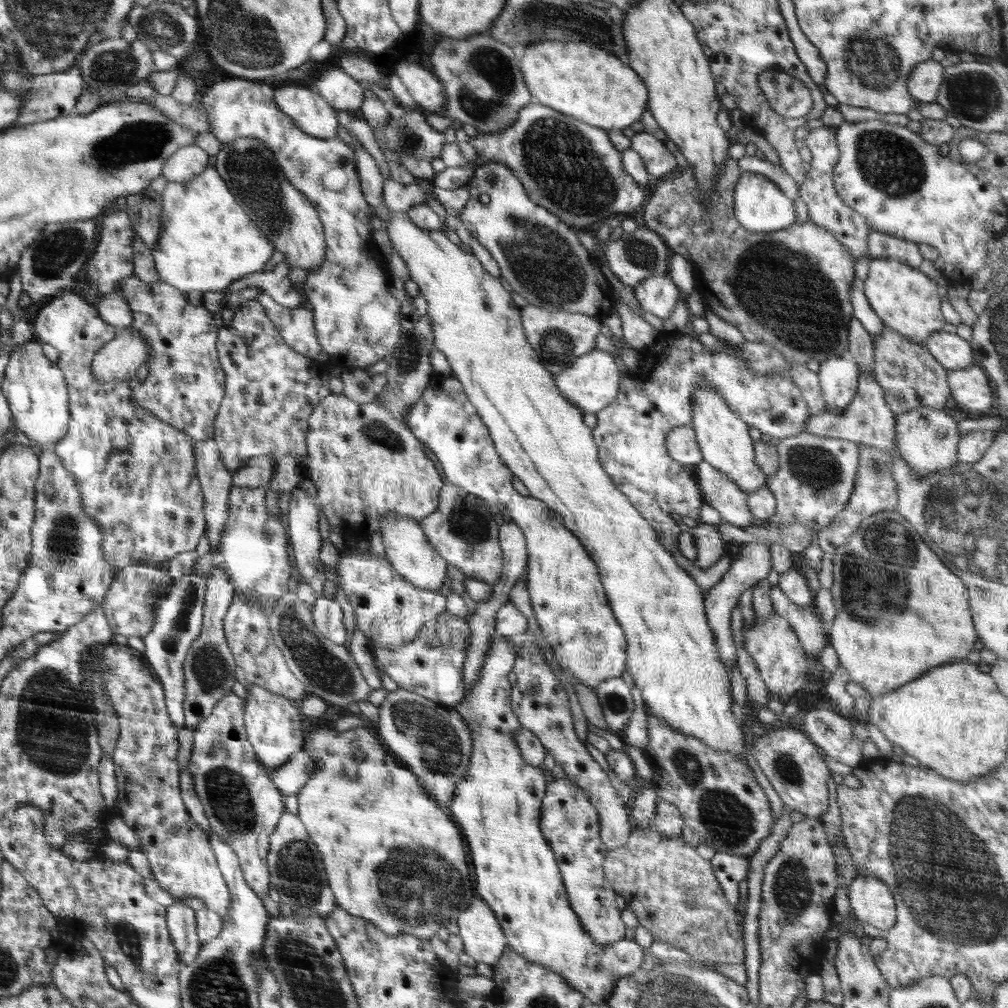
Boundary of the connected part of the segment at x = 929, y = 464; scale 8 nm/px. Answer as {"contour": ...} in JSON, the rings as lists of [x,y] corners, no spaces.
{"contour":[[[922,407],[897,415],[895,434],[902,459],[906,465],[910,465],[910,471],[918,479],[930,478],[930,473],[949,467],[957,461],[957,447],[962,438],[958,419],[946,414],[943,409]]]}

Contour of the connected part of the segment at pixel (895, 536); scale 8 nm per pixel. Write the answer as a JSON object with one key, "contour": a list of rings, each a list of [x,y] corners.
{"contour":[[[895,510],[881,511],[864,518],[860,521],[858,530],[852,536],[849,536],[842,546],[836,548],[836,554],[833,558],[833,583],[829,590],[834,599],[834,606],[836,606],[836,616],[827,626],[829,646],[834,647],[839,664],[848,671],[850,680],[862,685],[872,698],[900,688],[903,684],[925,675],[929,669],[966,660],[969,653],[973,651],[976,640],[978,640],[974,621],[972,620],[972,612],[970,612],[967,586],[964,581],[956,576],[945,562],[938,558],[933,548],[922,542],[921,536],[915,531],[912,524]]]}

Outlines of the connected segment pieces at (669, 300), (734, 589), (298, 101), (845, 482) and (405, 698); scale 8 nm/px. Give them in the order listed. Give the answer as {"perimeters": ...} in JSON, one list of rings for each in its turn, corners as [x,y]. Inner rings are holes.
{"perimeters":[[[[668,275],[648,277],[633,289],[640,307],[663,319],[672,314],[681,298],[679,288]]],[[[750,542],[742,544],[741,556],[732,560],[726,574],[722,576],[720,582],[704,596],[704,609],[706,609],[706,619],[710,629],[714,631],[715,646],[720,651],[720,660],[724,663],[724,667],[732,674],[733,665],[738,660],[736,648],[733,642],[732,626],[732,609],[737,607],[738,598],[744,590],[750,590],[756,586],[758,582],[762,582],[768,573],[772,570],[772,562],[770,562],[770,542]]],[[[282,83],[272,88],[274,102],[296,126],[316,138],[329,139],[338,132],[337,110],[312,87],[298,83]]],[[[808,433],[782,439],[782,442],[776,446],[780,461],[778,472],[774,476],[768,476],[765,480],[765,486],[772,492],[776,504],[775,514],[769,518],[770,523],[774,525],[806,524],[806,526],[814,528],[817,535],[820,530],[824,530],[832,521],[836,520],[848,505],[856,486],[856,474],[858,474],[858,464],[860,464],[858,447],[850,440]]],[[[400,687],[388,691],[379,708],[380,719],[375,734],[384,740],[385,746],[401,764],[418,776],[423,788],[439,803],[439,807],[448,810],[472,755],[472,738],[466,720],[453,707]]]]}

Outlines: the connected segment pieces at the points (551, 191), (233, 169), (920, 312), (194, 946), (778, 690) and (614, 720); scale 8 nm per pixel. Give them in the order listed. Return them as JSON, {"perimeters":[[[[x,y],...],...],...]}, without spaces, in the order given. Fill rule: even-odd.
{"perimeters":[[[[530,102],[524,105],[510,127],[502,132],[478,133],[469,137],[469,144],[474,146],[477,157],[480,158],[476,160],[476,164],[496,162],[510,168],[522,183],[530,200],[546,208],[567,225],[574,226],[576,230],[594,222],[606,222],[612,216],[623,216],[627,212],[636,212],[639,215],[647,202],[642,186],[624,171],[621,151],[610,141],[608,130],[574,120],[543,104]]],[[[248,136],[222,143],[215,156],[215,170],[250,220],[274,243],[274,250],[283,252],[284,262],[290,263],[300,278],[318,267],[324,261],[326,252],[322,221],[306,195],[286,178],[274,158],[274,151],[264,141]]],[[[871,259],[867,278],[861,283],[863,293],[874,312],[880,317],[883,325],[898,331],[910,341],[923,344],[932,333],[942,331],[945,320],[941,313],[941,293],[936,281],[930,279],[920,270],[904,264],[898,259]]],[[[177,899],[166,910],[167,929],[182,965],[192,964],[200,952],[201,942],[196,930],[196,910]]],[[[777,613],[768,618],[756,616],[752,625],[743,626],[742,637],[745,650],[758,665],[758,672],[766,685],[767,692],[785,705],[798,689],[805,686],[807,675],[810,672],[807,655],[788,620],[778,616]]],[[[621,677],[603,680],[596,688],[604,720],[614,734],[621,734],[635,709],[631,689]]]]}

